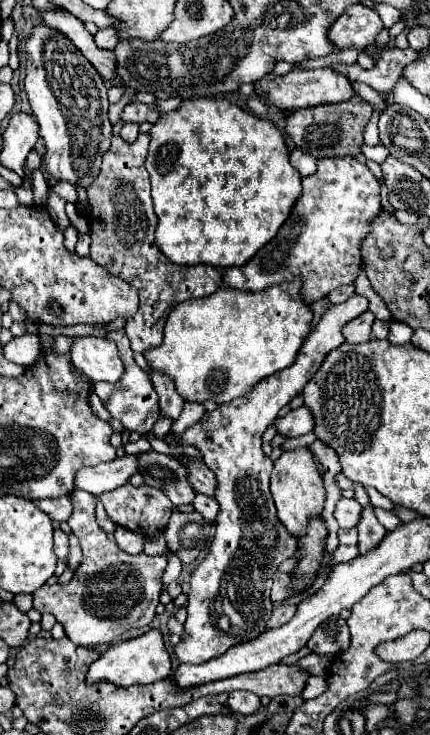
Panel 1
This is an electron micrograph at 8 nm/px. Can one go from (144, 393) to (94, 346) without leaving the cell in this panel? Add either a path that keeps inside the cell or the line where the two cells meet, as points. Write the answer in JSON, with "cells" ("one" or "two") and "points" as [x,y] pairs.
{"cells":"two","points":[[94,382],[116,383],[124,373],[124,363],[119,355],[117,346],[113,341],[106,338]]}

